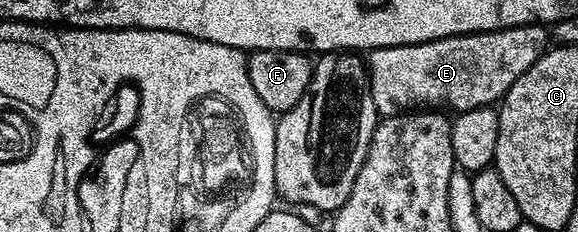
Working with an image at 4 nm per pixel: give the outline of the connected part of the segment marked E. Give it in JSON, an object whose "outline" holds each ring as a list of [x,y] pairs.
{"outline":[[[531,24],[529,26],[508,26],[504,30],[488,30],[476,34],[459,34],[456,38],[437,38],[431,42],[421,42],[415,46],[382,46],[378,50],[371,50],[368,54],[368,73],[370,75],[370,91],[372,92],[372,100],[374,108],[379,115],[389,116],[399,112],[410,112],[415,108],[446,108],[442,106],[451,106],[454,112],[463,110],[471,110],[472,108],[480,108],[481,106],[494,106],[508,92],[508,88],[512,88],[512,84],[524,72],[528,72],[528,68],[532,68],[532,64],[536,64],[536,60],[540,55],[545,54],[548,49],[548,30],[545,25]]]}

